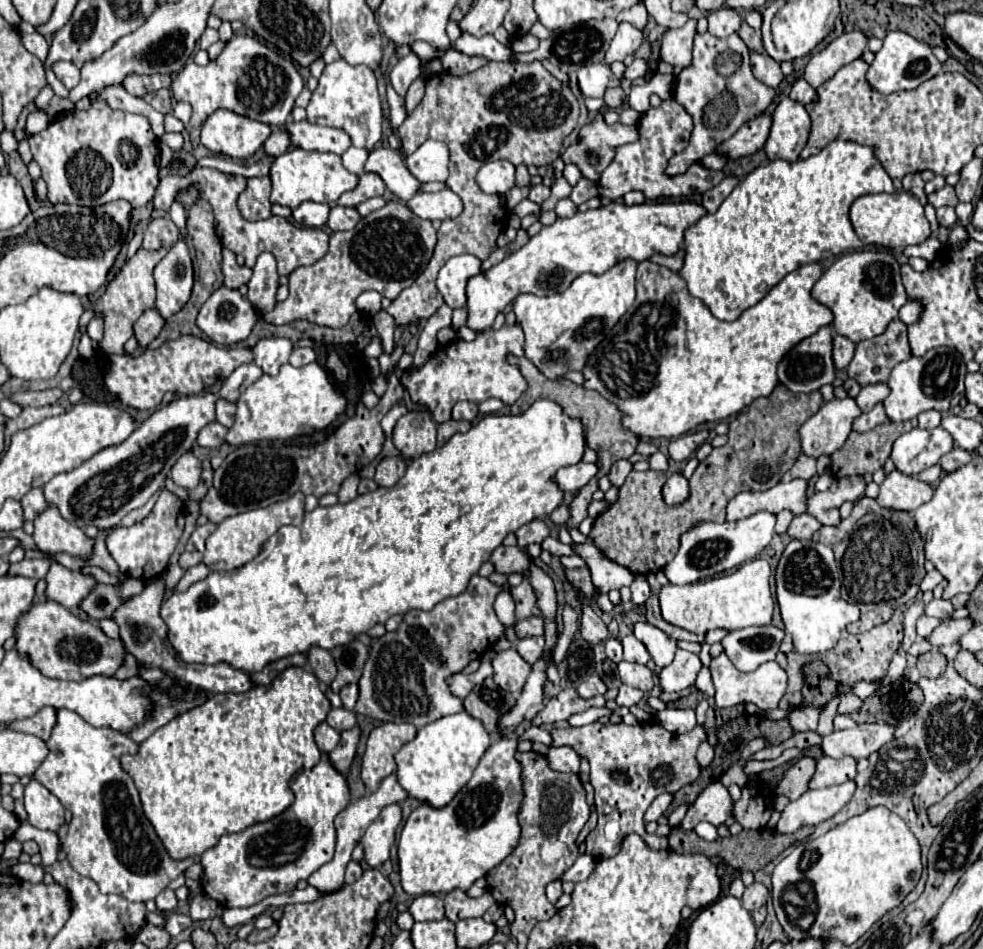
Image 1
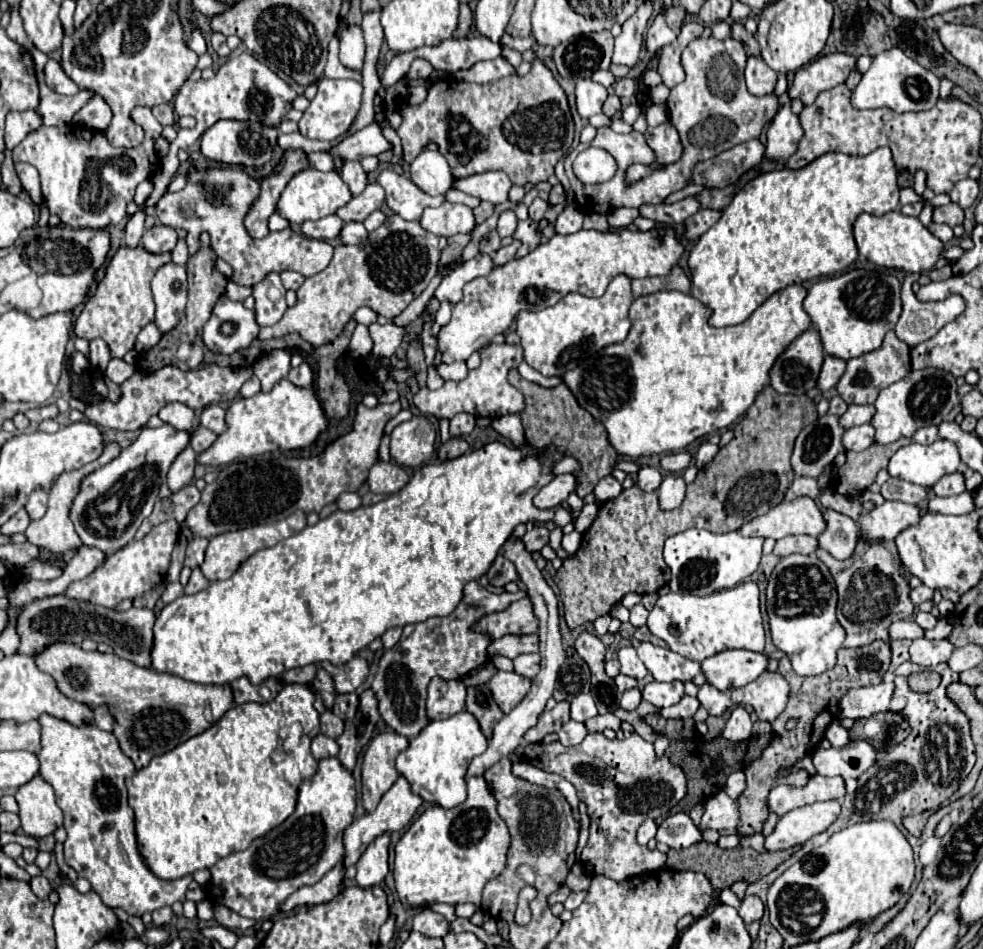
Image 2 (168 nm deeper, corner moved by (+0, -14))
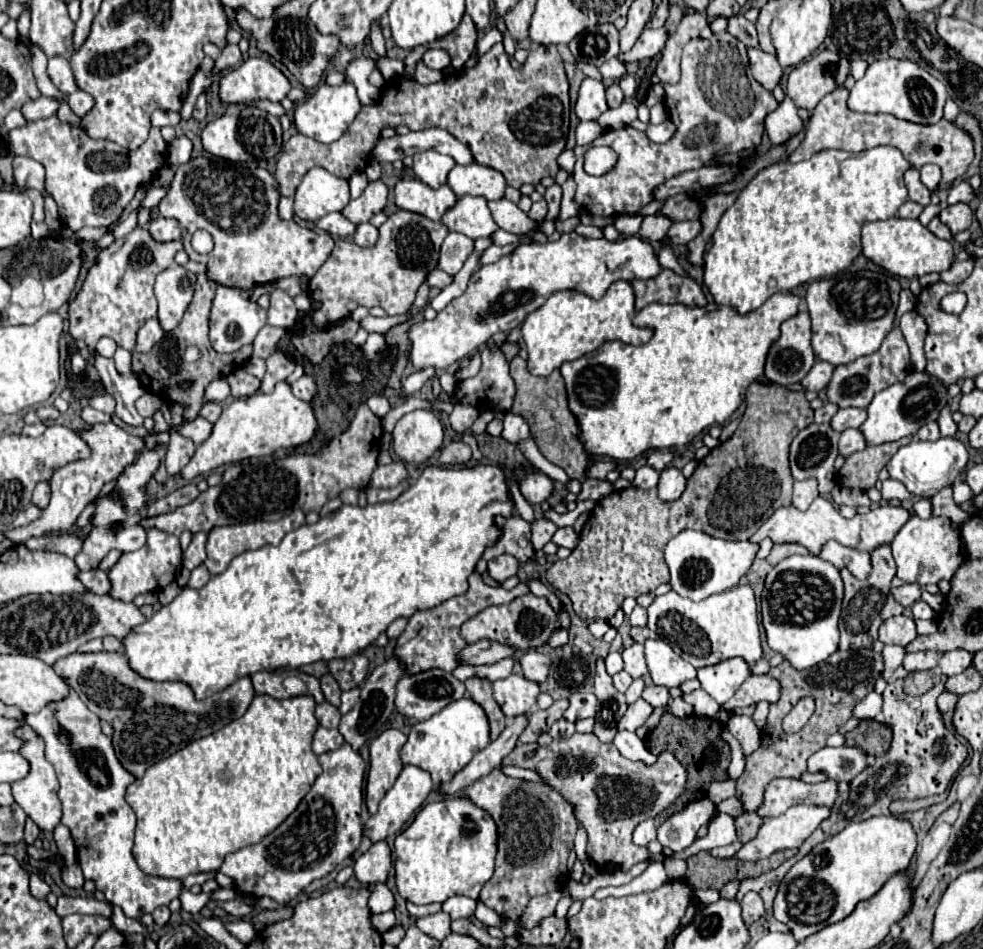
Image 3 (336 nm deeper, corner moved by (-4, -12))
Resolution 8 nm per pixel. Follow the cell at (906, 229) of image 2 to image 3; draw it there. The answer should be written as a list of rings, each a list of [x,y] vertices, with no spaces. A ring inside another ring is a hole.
[[[893,216],[889,220],[865,222],[861,240],[863,240],[863,254],[869,260],[873,260],[877,266],[901,278],[925,276],[929,272],[943,272],[953,262],[953,246],[947,240],[937,238],[919,220],[905,220],[905,218]]]

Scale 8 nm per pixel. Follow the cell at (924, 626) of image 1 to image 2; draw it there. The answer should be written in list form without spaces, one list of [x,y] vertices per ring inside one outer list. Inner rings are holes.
[[[899,620],[889,626],[891,640],[915,640],[923,638],[923,630],[913,620]]]

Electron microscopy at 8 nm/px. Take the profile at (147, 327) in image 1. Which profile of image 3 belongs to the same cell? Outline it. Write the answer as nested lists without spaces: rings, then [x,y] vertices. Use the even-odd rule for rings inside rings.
[[[151,318],[149,322],[145,322],[145,326],[137,332],[137,344],[135,344],[135,352],[149,352],[153,348],[153,344],[157,344],[163,338],[163,328],[159,324],[157,318]]]

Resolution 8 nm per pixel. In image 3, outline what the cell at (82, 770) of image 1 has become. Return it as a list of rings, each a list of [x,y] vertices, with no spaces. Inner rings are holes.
[[[69,690],[69,696],[61,702],[51,702],[37,714],[29,714],[27,724],[45,740],[45,758],[55,766],[57,780],[61,784],[59,788],[59,800],[63,804],[63,818],[61,822],[71,830],[75,848],[77,848],[77,860],[83,870],[85,880],[93,880],[97,890],[101,890],[113,906],[119,906],[125,916],[129,918],[141,918],[147,912],[153,912],[159,906],[169,904],[173,898],[179,898],[183,892],[181,880],[167,880],[159,876],[149,876],[141,872],[137,866],[131,848],[133,848],[133,834],[135,834],[135,812],[125,802],[125,790],[131,782],[135,782],[135,776],[121,766],[121,762],[115,756],[111,738],[101,732],[99,718],[81,702],[75,690]]]

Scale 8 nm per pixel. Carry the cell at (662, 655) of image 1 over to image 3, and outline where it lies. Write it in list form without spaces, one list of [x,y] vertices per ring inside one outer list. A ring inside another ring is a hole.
[[[647,640],[645,658],[647,658],[651,678],[657,686],[673,688],[697,676],[697,670],[679,654],[675,654],[671,646],[665,644],[663,640]]]

